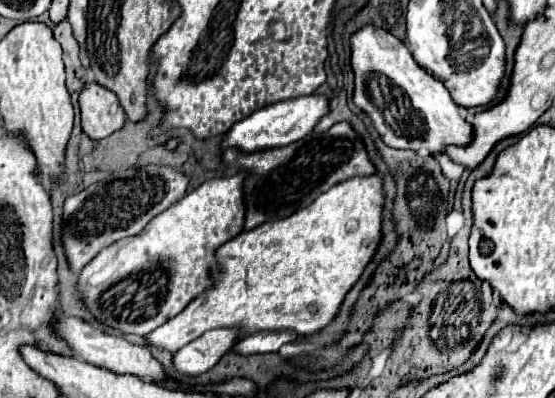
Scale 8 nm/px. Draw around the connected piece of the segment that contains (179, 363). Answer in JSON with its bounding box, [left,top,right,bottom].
[173,330,241,376]

